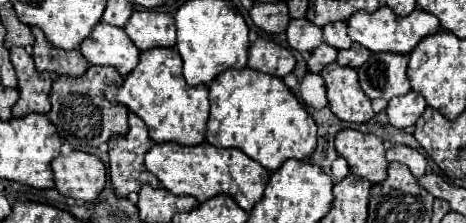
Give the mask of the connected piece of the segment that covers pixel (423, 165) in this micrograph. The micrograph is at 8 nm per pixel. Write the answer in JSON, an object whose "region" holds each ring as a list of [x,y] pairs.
{"region":[[[396,144],[392,150],[388,148],[386,158],[406,164],[416,178],[420,178],[426,172],[426,168],[428,168],[428,158],[422,152],[410,148],[410,146],[404,146],[404,144]]]}

